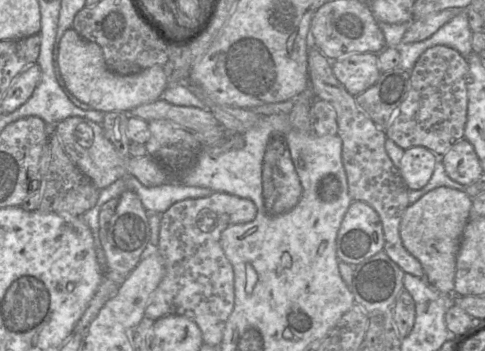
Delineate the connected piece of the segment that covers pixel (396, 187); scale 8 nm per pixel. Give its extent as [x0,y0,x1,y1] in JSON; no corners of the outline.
[308,47,425,278]

